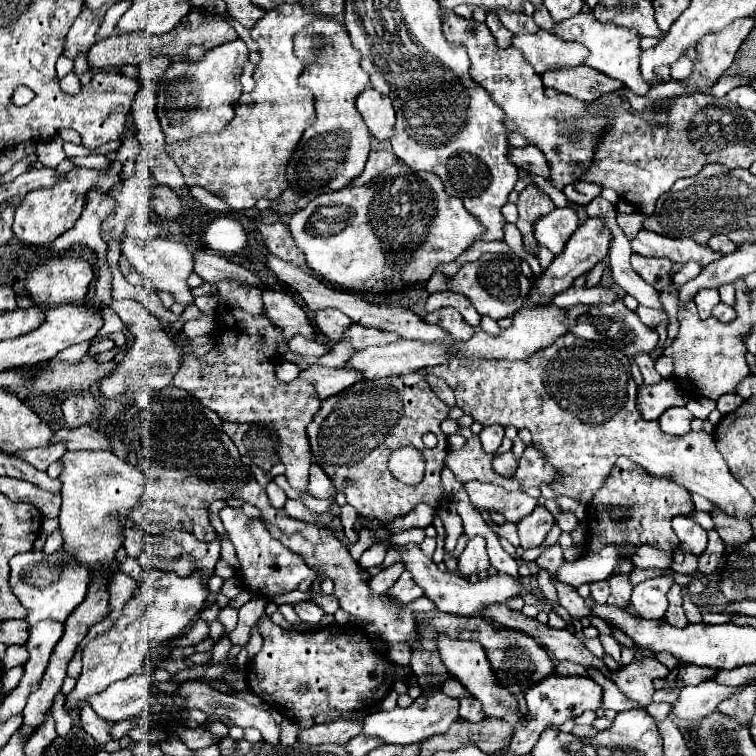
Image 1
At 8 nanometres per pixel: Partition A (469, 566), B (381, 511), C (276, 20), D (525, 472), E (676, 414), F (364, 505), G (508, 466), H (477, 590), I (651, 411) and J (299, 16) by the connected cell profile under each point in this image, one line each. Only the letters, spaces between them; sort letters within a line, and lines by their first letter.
A
B F
C J
D
E
G
H
I

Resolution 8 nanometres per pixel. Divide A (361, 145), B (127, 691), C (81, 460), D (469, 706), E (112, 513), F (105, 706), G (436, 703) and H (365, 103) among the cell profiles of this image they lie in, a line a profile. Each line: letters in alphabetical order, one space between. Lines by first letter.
A
B F
C E
D
G
H

